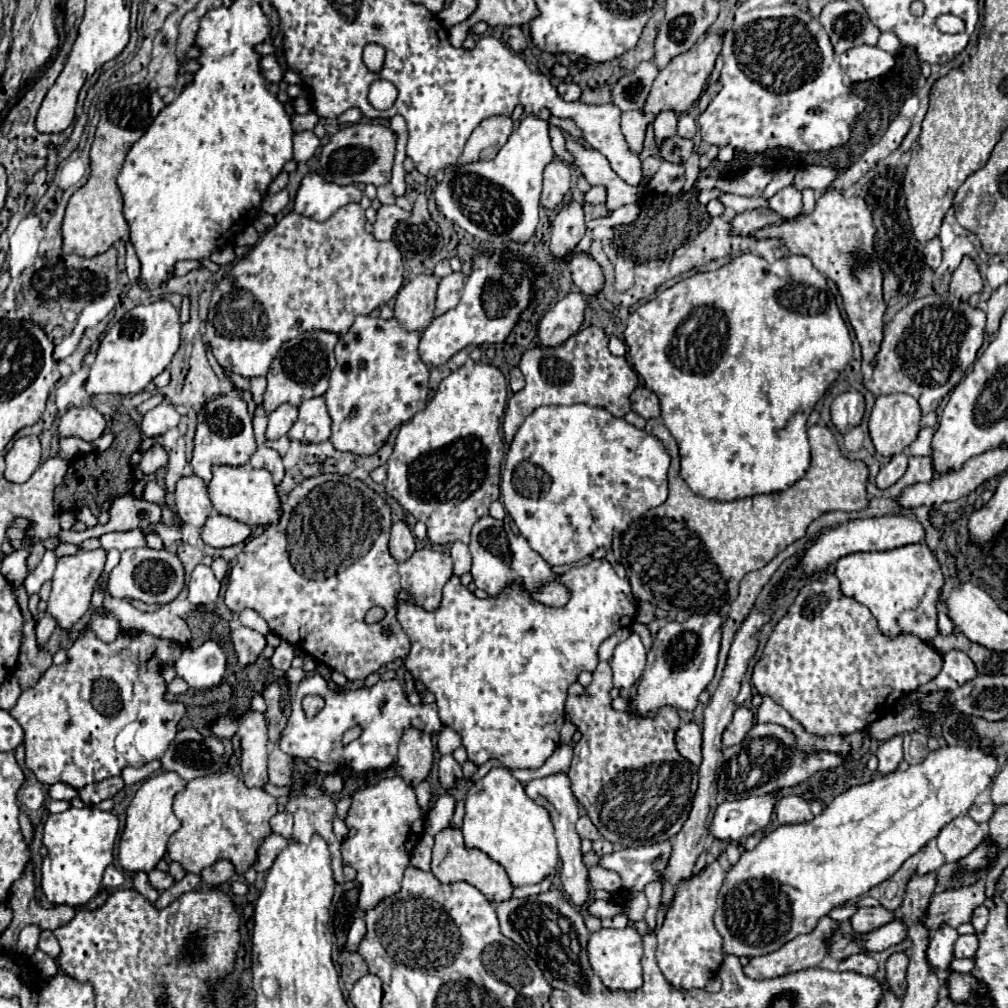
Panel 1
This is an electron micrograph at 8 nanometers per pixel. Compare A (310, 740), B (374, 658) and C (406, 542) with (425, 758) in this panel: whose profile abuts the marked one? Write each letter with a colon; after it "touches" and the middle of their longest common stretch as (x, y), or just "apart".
A: touches (402, 735)
B: apart
C: apart

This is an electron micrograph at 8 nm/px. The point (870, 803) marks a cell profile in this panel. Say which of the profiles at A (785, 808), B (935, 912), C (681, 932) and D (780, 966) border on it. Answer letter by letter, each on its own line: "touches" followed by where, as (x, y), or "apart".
A: touches (795, 823)
B: apart
C: touches (713, 916)
D: touches (789, 940)

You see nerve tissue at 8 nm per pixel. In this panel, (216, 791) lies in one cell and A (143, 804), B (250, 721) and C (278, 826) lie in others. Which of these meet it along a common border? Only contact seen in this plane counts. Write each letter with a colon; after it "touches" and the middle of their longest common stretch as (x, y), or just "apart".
A: touches (176, 816)
B: touches (247, 784)
C: touches (270, 819)

